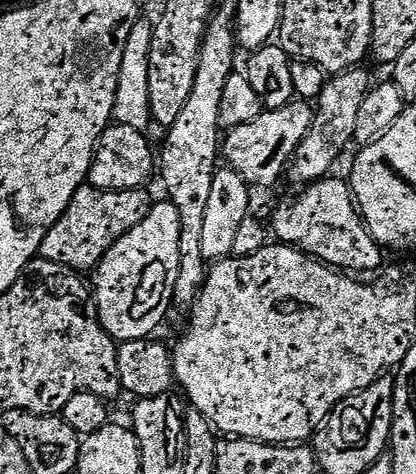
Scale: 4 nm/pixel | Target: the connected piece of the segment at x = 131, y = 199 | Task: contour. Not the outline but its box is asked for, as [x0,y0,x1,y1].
[40,184,150,272]

